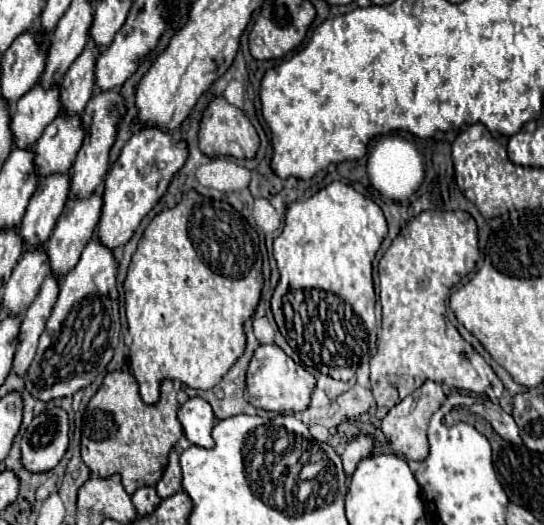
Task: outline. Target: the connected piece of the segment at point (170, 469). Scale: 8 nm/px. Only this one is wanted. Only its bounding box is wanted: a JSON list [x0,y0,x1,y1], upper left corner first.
[156,450,182,498]

